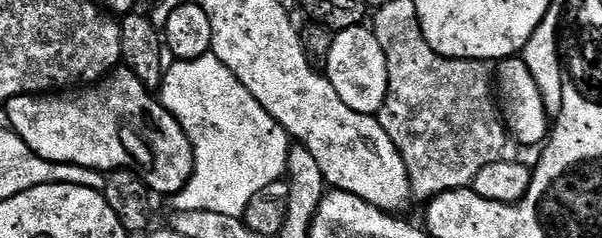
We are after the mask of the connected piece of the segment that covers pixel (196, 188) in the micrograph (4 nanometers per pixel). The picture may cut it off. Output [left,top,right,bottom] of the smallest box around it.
[160,52,292,218]

